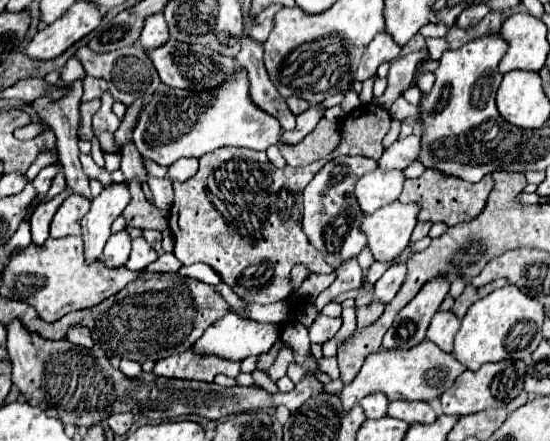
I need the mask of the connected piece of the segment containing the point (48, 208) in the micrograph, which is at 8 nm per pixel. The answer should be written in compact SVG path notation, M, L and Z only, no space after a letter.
M66 187L60 195L56 195L56 197L50 199L50 201L40 203L40 205L34 209L34 213L32 213L32 217L30 217L32 243L34 243L34 245L44 245L44 241L48 239L50 221L52 221L54 213L58 211L58 207L62 205L62 201L64 201L68 195L72 195L72 191L68 191L68 187Z

